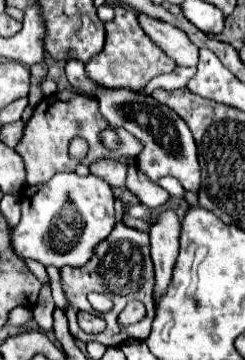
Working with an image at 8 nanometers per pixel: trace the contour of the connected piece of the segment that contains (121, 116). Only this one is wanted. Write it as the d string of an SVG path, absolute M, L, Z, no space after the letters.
M68 61L66 63L66 77L76 91L80 91L84 95L92 93L94 97L98 97L100 113L108 119L108 123L112 127L122 125L126 131L130 131L132 135L136 135L142 141L144 149L136 157L136 165L138 165L140 171L144 171L152 181L158 181L164 175L172 175L182 183L182 187L186 191L198 193L200 165L198 165L196 143L194 143L194 137L192 137L188 125L184 123L184 119L180 115L176 115L170 107L158 103L152 95L136 93L136 91L130 91L130 89L98 87L96 83L88 81L88 77L84 73L84 63L80 63L80 61Z

